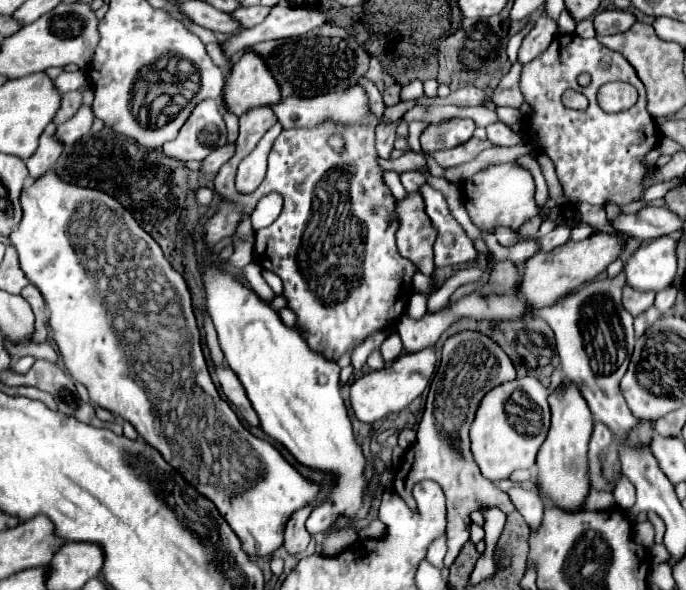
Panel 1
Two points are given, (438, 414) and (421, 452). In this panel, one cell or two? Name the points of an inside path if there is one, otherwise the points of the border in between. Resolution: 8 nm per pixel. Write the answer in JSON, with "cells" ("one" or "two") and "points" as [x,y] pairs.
{"cells":"one","points":[[436,443]]}

